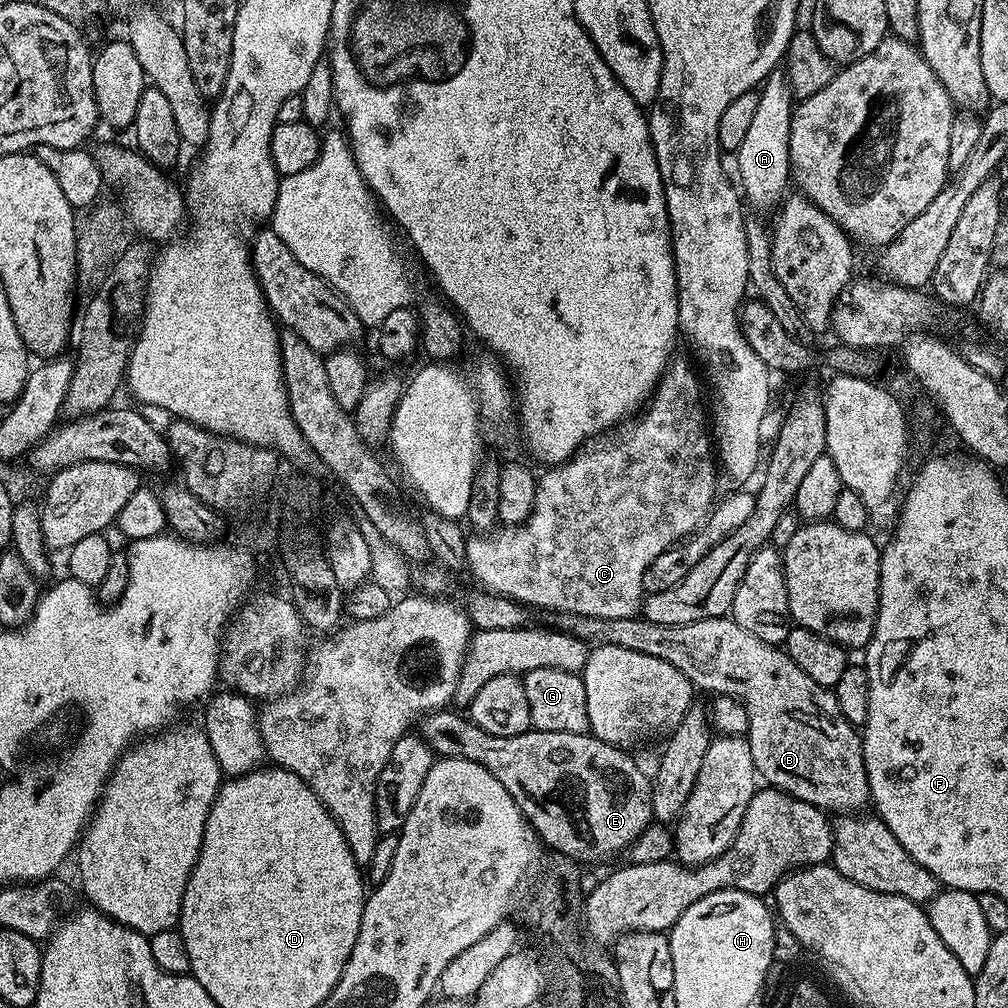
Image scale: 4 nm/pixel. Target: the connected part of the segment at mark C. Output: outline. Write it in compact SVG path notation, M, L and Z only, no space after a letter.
M673 359L665 367L663 374L651 396L648 397L642 411L635 418L591 439L579 452L569 458L565 464L557 464L539 473L534 494L534 506L523 524L515 526L500 526L487 534L480 534L476 540L476 553L471 553L466 568L472 571L472 576L477 580L483 591L492 593L493 596L502 596L516 601L523 606L530 604L545 604L554 614L569 612L590 618L630 618L641 611L646 595L643 588L643 575L647 567L658 558L660 554L681 543L708 519L718 496L716 487L717 461L714 459L714 441L710 435L710 420L706 415L706 404L700 401L701 377L691 363L684 360Z

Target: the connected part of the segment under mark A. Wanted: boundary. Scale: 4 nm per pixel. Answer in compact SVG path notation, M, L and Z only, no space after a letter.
M777 70L770 73L763 84L759 85L758 107L754 109L754 118L746 129L746 138L734 154L736 168L740 171L738 188L749 209L757 213L771 213L779 209L789 195L792 163L790 162L790 122L794 97L787 75Z

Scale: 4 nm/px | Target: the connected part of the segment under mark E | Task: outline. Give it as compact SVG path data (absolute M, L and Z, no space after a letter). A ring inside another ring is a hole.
M441 710L429 712L418 724L418 734L432 747L437 757L457 756L470 762L478 762L514 798L521 812L532 825L537 836L545 845L548 844L553 853L563 853L572 856L579 862L585 860L600 860L603 856L612 856L615 852L623 853L642 833L653 823L652 814L652 786L650 776L636 765L636 760L625 749L598 739L588 732L578 734L566 734L565 732L537 732L529 730L513 736L499 736L498 734L486 734L467 715L459 716L453 710ZM573 780L584 793L580 800L584 803L584 809L580 816L584 819L584 828L588 831L588 840L576 840L576 828L568 817L568 808L564 805L564 796L568 792L568 783Z

